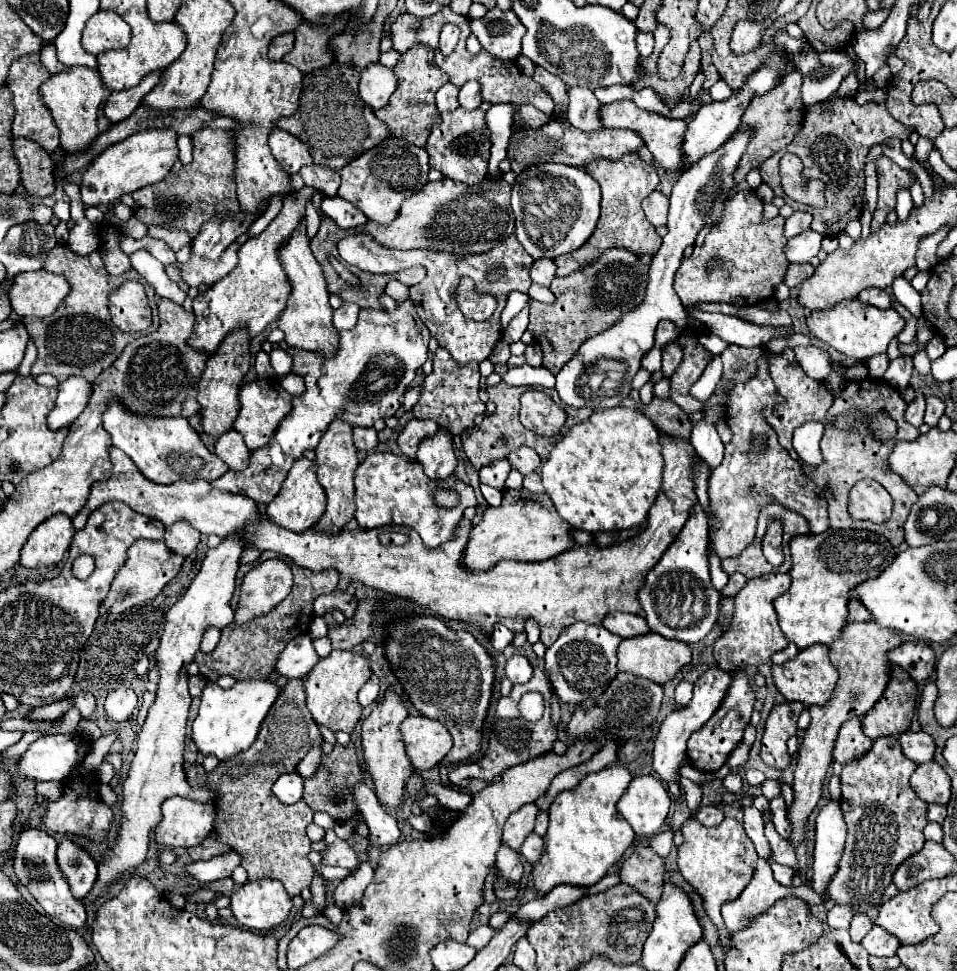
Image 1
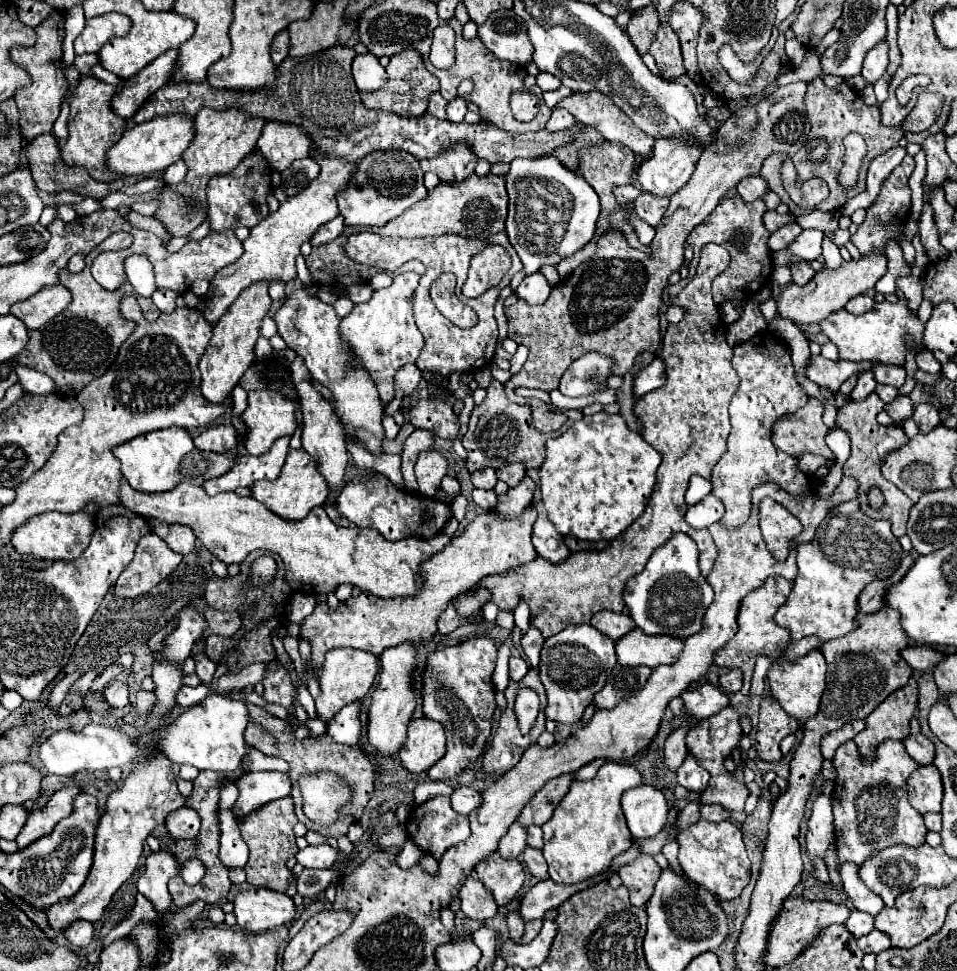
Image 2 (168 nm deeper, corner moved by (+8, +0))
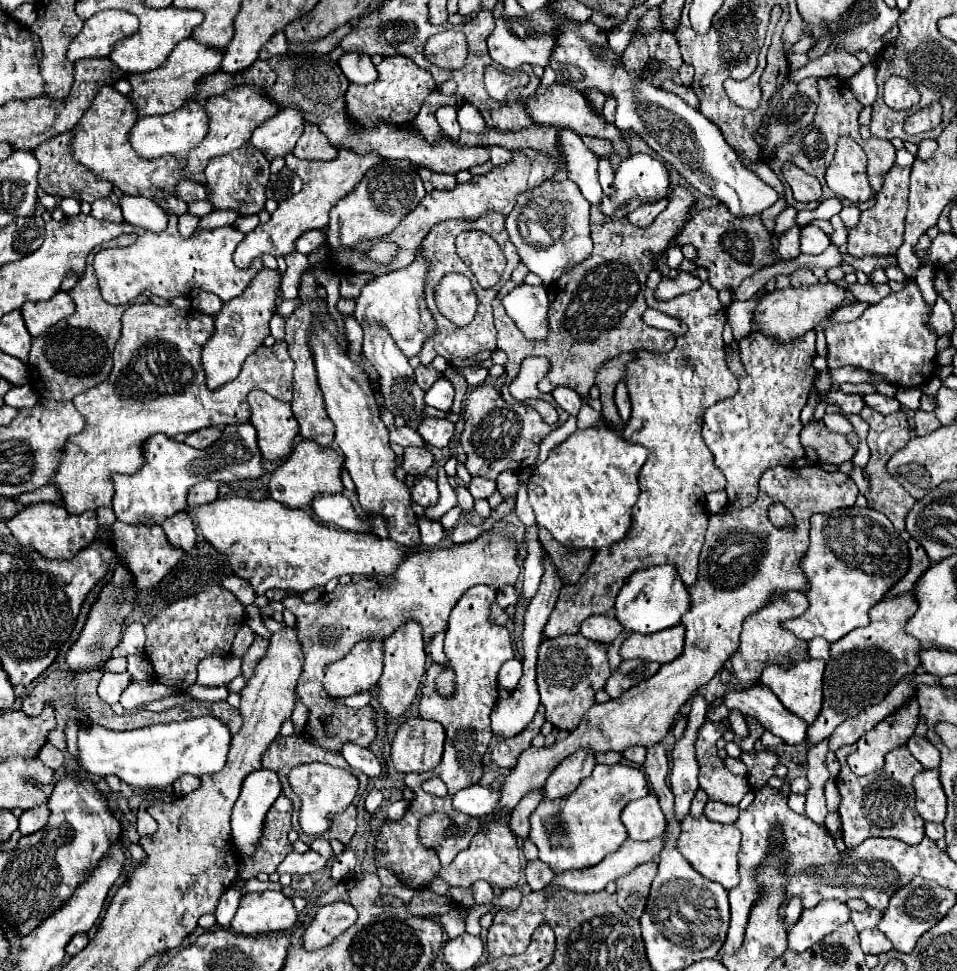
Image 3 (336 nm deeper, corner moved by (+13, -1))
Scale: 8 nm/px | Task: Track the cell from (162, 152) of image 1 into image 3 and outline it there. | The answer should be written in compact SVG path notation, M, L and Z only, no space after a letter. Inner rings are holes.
M184 103L184 107L154 117L142 117L134 123L132 133L128 133L128 141L132 149L144 159L158 159L164 155L182 155L186 157L206 135L208 131L208 115L200 103Z

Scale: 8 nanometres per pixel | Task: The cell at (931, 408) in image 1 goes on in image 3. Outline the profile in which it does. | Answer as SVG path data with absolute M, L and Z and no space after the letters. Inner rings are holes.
M918 409L918 411L914 413L914 423L916 423L916 435L918 435L918 437L928 435L928 433L932 433L934 429L940 427L936 415L934 415L934 413L926 413L926 411L922 411L922 409Z

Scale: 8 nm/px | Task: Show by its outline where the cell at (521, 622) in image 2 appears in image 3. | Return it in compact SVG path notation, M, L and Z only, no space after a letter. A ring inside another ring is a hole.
M530 527L526 531L526 541L528 541L528 557L522 565L524 569L524 583L522 583L522 599L530 601L536 595L540 577L542 577L542 567L540 567L540 541L538 541L538 527Z

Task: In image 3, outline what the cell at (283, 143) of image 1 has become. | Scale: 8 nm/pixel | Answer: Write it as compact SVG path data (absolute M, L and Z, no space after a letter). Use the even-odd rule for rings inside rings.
M280 109L276 117L270 117L252 133L252 145L264 153L268 161L292 153L296 141L304 131L302 113L296 109Z

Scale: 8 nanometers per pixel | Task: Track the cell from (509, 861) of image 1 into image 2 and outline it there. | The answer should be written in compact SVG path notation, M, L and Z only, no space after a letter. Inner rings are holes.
M511 824L509 832L499 842L499 854L503 858L517 858L527 846L527 830L521 824Z

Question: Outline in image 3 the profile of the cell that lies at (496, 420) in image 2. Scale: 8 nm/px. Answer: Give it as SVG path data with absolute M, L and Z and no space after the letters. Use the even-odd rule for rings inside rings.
M490 383L474 387L464 401L464 431L462 449L466 453L466 469L472 477L480 475L486 479L496 479L502 471L520 471L526 463L530 465L538 457L540 441L554 431L554 425L546 425L538 411L524 403L506 403L500 393Z

